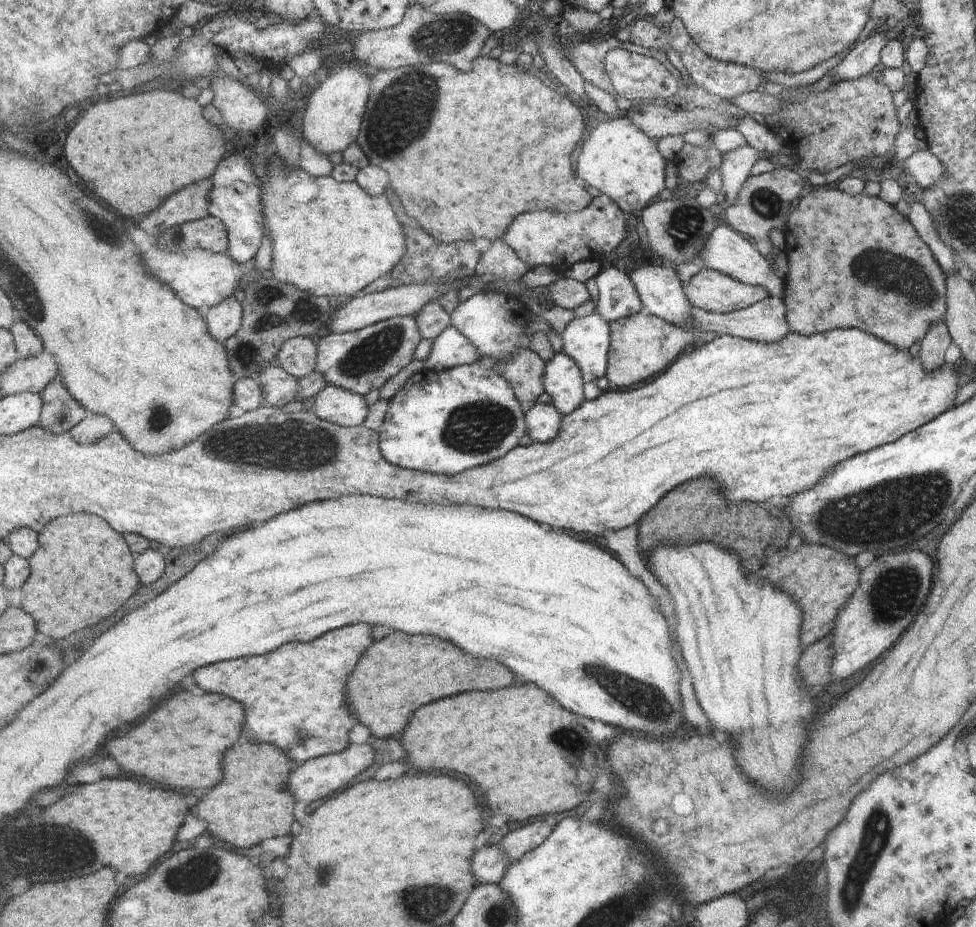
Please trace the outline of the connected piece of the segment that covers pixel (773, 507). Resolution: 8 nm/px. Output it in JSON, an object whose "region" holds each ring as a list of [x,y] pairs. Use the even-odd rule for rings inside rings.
{"region":[[[689,480],[664,496],[653,510],[638,523],[639,550],[649,556],[653,548],[667,544],[689,545],[697,542],[711,542],[717,548],[735,552],[745,568],[749,580],[757,578],[755,572],[764,566],[765,549],[769,546],[784,548],[791,533],[791,524],[776,501],[753,503],[737,502],[727,504],[715,490],[713,480]]]}

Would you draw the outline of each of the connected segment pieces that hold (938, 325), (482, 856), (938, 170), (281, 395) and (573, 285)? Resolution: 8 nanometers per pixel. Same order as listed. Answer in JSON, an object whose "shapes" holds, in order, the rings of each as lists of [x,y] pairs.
{"shapes":[[[[937,320],[937,322],[929,324],[917,352],[921,368],[925,372],[931,372],[942,366],[945,350],[951,346],[951,343],[943,321]]],[[[499,843],[487,845],[475,853],[471,863],[478,884],[499,884],[503,882],[511,858],[501,850]]],[[[919,149],[902,163],[904,171],[909,174],[911,186],[916,188],[933,186],[943,174],[945,175],[945,168],[941,166],[941,162],[938,162],[928,150]]],[[[276,363],[261,370],[253,378],[261,386],[266,404],[285,406],[285,404],[291,404],[297,396],[300,379],[295,378]]],[[[565,276],[555,284],[546,287],[549,297],[545,300],[551,306],[561,308],[576,308],[591,300],[591,294],[585,284]]]]}

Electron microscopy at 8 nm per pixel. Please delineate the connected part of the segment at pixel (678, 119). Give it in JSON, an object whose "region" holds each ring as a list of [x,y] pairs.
{"region":[[[642,103],[635,104],[628,112],[628,117],[637,128],[644,130],[654,139],[669,134],[682,135],[689,130],[705,130],[710,133],[733,129],[733,126],[739,122],[739,116],[709,108],[671,110],[663,105],[644,106]]]}

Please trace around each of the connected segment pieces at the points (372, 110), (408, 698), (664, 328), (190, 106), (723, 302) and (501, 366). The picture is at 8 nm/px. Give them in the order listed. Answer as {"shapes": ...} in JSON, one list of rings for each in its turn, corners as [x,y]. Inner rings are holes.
{"shapes":[[[[484,56],[476,58],[473,62],[473,70],[467,74],[443,62],[427,64],[427,66],[407,66],[399,70],[373,71],[371,73],[371,98],[363,122],[357,143],[367,154],[370,164],[385,168],[385,172],[389,172],[391,184],[395,192],[401,196],[403,206],[409,212],[409,216],[413,216],[421,227],[443,244],[472,241],[475,238],[496,241],[505,236],[512,222],[521,214],[553,209],[563,212],[581,212],[595,199],[577,184],[575,174],[573,174],[575,162],[571,162],[571,154],[574,153],[575,146],[583,142],[583,136],[585,136],[583,114],[573,102],[569,102],[569,98],[563,98],[563,95],[547,88],[537,72],[521,72],[516,67],[501,64],[496,59]]],[[[393,632],[381,642],[375,642],[369,652],[359,660],[357,668],[347,680],[347,706],[351,714],[371,730],[371,734],[377,738],[391,738],[395,734],[403,734],[405,726],[409,724],[413,712],[421,708],[427,702],[435,702],[439,698],[457,696],[463,692],[485,692],[485,690],[503,690],[513,686],[515,676],[511,670],[507,670],[503,664],[493,660],[473,660],[465,652],[461,652],[451,642],[431,638],[431,636],[407,636],[403,632]]],[[[643,312],[611,323],[611,348],[606,378],[610,384],[627,389],[660,375],[671,366],[693,343],[694,333],[665,322],[658,316]]],[[[151,90],[132,93],[125,98],[99,102],[89,108],[89,112],[79,120],[77,126],[69,131],[65,142],[65,158],[71,168],[81,176],[87,188],[93,190],[97,198],[109,204],[113,210],[123,214],[130,222],[135,216],[151,214],[156,211],[172,194],[187,188],[190,184],[211,179],[223,162],[225,152],[225,127],[218,127],[203,118],[196,99],[185,98],[182,93],[171,90]]],[[[701,269],[684,282],[684,291],[693,308],[721,314],[747,308],[769,297],[758,286],[743,284],[711,269]]],[[[529,347],[517,350],[503,362],[497,361],[489,365],[509,382],[521,404],[529,406],[546,392],[544,385],[546,362]]]]}

